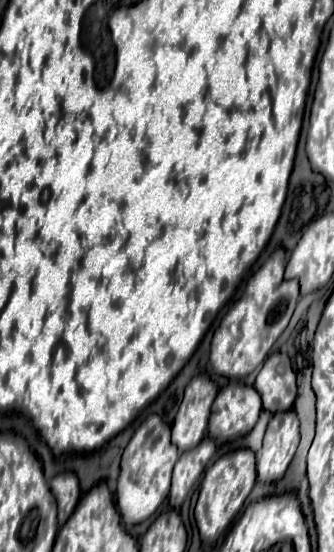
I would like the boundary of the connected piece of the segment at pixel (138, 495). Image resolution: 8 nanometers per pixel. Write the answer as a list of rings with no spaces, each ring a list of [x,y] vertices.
[[[151,414],[149,418],[145,418],[143,424],[135,430],[133,438],[129,440],[121,456],[115,502],[121,512],[123,524],[127,526],[141,524],[159,510],[159,506],[169,496],[171,472],[173,472],[177,458],[179,458],[179,450],[171,442],[171,428],[157,414]]]

